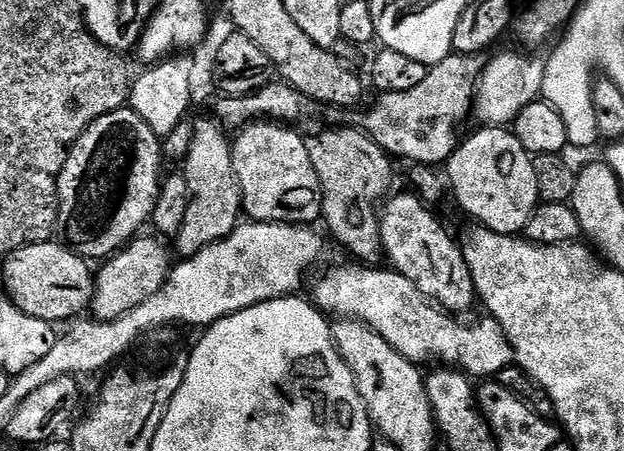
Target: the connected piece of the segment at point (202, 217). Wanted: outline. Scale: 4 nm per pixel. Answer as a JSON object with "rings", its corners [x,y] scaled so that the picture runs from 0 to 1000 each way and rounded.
{"rings":[[[338,266],[308,277],[308,317],[292,357],[292,381],[304,415],[304,459],[298,466],[292,512],[279,530],[279,552],[282,543],[290,572],[308,570],[332,543],[362,530],[388,490],[391,443],[381,388],[375,388],[372,313],[359,297],[364,295],[361,279],[351,266]]]}

